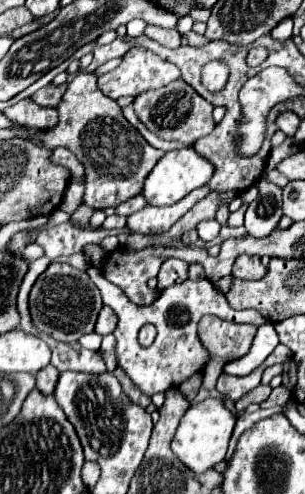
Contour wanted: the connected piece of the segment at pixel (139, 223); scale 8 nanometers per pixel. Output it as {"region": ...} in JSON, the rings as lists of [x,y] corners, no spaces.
{"region":[[[200,187],[194,193],[188,193],[184,199],[180,199],[174,205],[168,205],[168,207],[146,205],[142,211],[128,217],[128,229],[132,233],[140,233],[140,235],[168,231],[196,201],[200,201],[206,195],[208,195],[206,187]]]}

